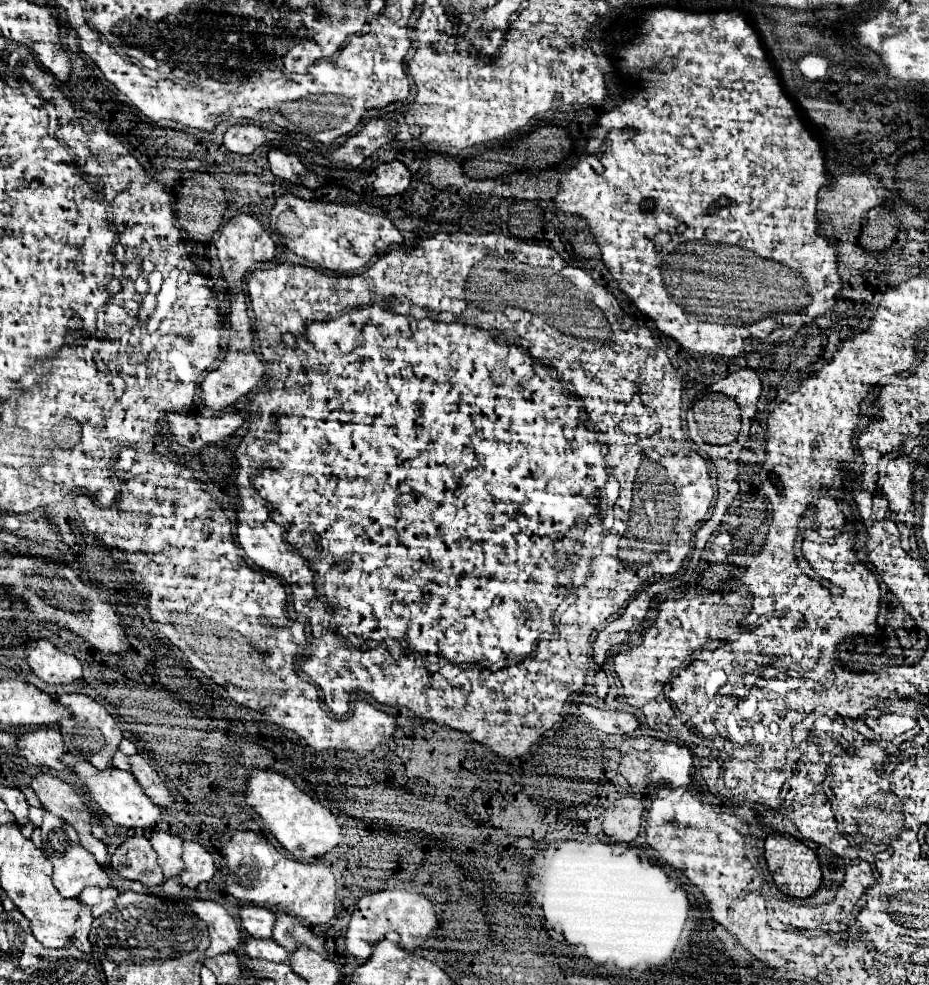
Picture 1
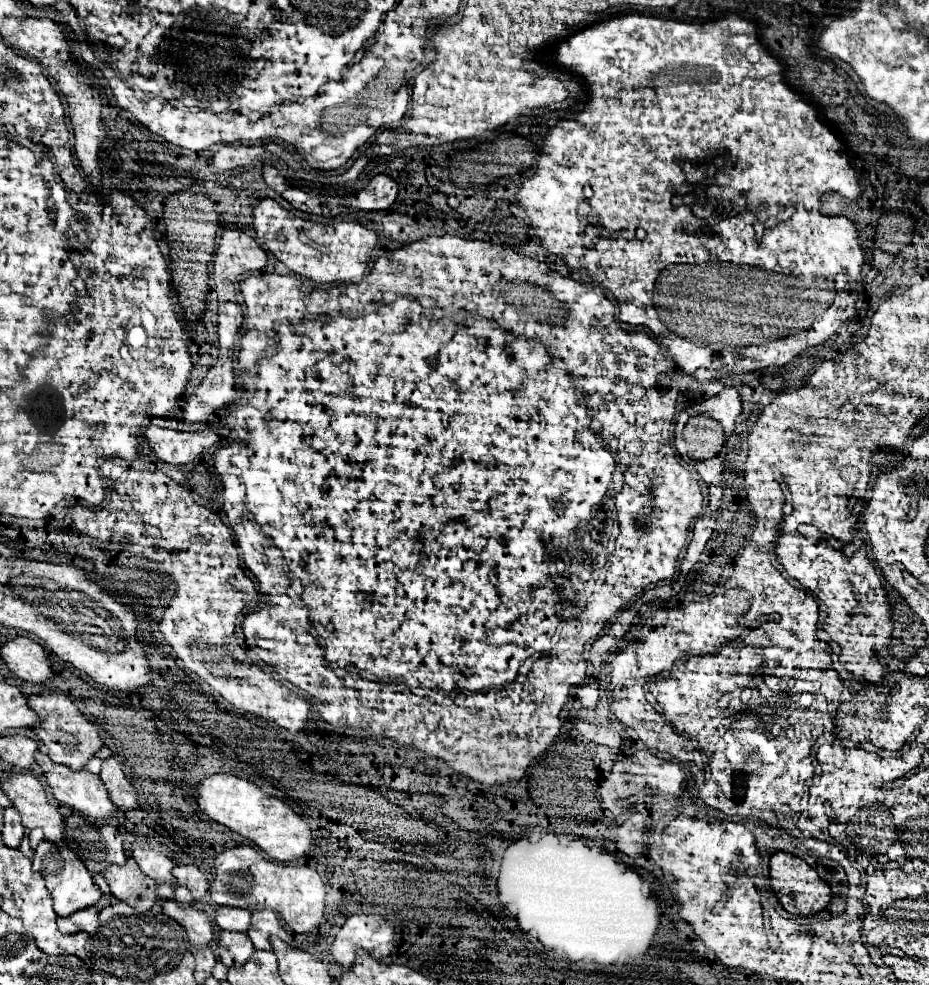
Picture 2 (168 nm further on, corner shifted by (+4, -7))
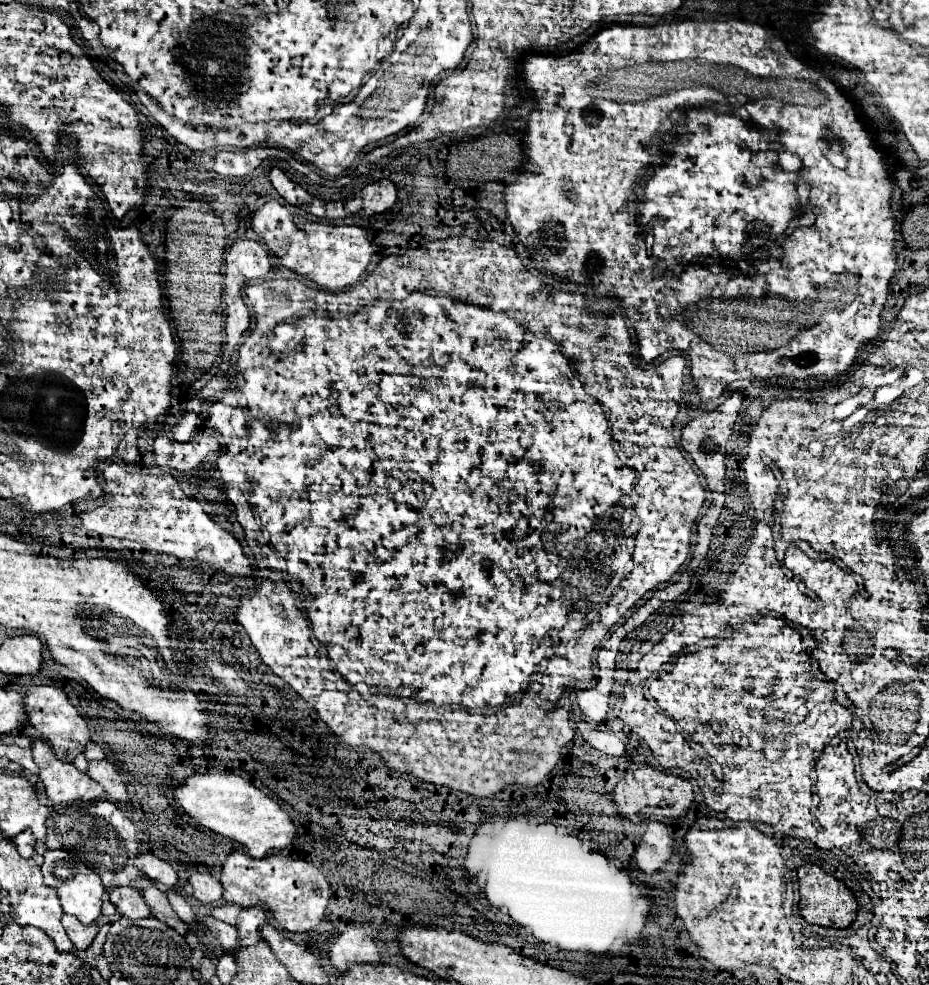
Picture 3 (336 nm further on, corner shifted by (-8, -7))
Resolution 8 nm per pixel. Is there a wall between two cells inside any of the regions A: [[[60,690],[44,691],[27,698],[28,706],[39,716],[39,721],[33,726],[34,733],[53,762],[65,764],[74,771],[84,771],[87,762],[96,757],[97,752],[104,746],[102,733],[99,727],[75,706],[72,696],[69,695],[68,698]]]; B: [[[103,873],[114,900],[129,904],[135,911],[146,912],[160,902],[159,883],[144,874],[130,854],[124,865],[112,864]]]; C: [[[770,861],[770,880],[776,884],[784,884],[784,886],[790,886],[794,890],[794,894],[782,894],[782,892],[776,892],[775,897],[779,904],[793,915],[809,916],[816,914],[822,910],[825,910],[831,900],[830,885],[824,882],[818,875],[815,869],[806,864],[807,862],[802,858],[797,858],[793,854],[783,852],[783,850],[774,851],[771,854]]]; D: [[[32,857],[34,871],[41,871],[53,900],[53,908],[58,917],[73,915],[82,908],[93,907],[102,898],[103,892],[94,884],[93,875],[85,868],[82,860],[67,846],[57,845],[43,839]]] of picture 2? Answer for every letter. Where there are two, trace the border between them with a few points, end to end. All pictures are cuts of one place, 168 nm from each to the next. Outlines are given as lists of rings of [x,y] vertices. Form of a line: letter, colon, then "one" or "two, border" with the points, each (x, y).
A: one
B: one
C: one
D: one

